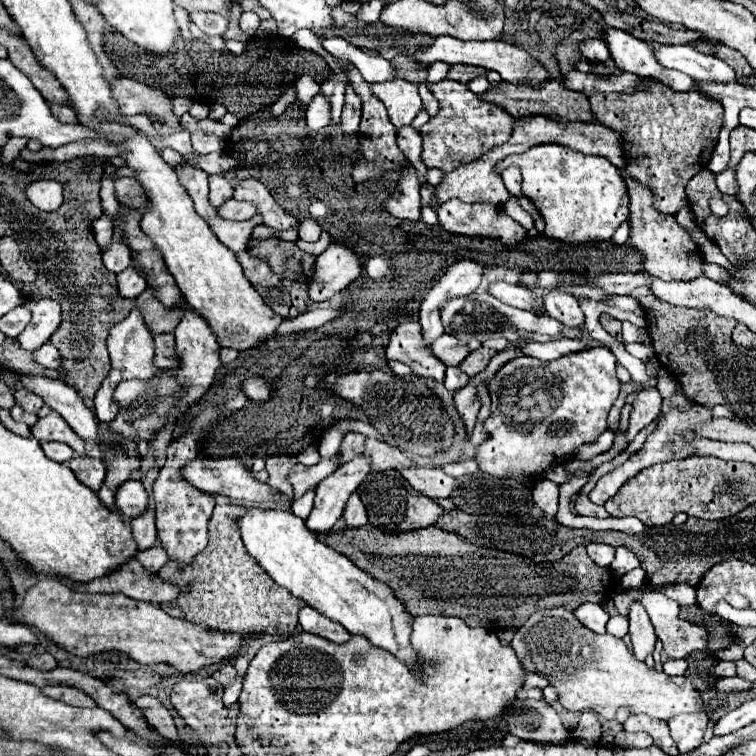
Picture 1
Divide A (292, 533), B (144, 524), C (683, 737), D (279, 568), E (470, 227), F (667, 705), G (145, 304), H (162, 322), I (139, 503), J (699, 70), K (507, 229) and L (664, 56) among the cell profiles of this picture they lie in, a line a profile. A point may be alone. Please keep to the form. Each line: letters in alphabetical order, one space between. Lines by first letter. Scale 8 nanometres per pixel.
A D
B
C
E K
F
G H
I
J L

